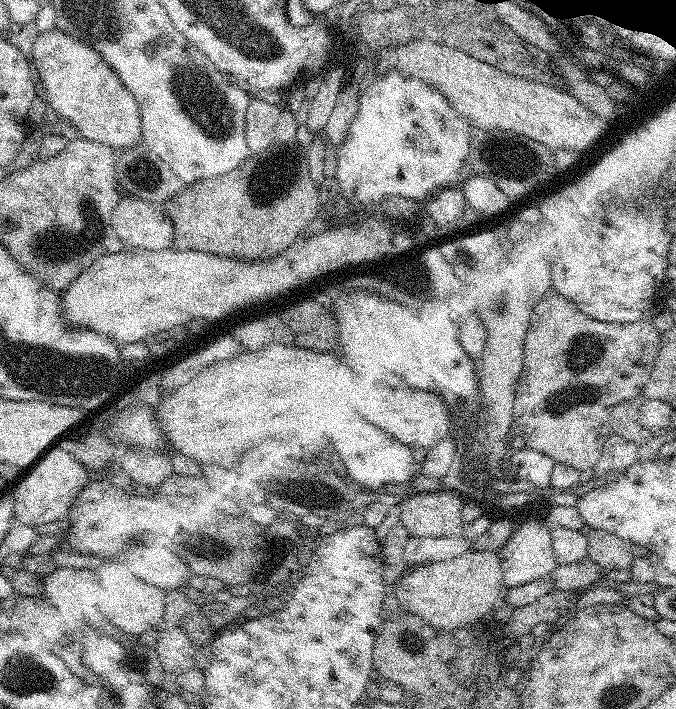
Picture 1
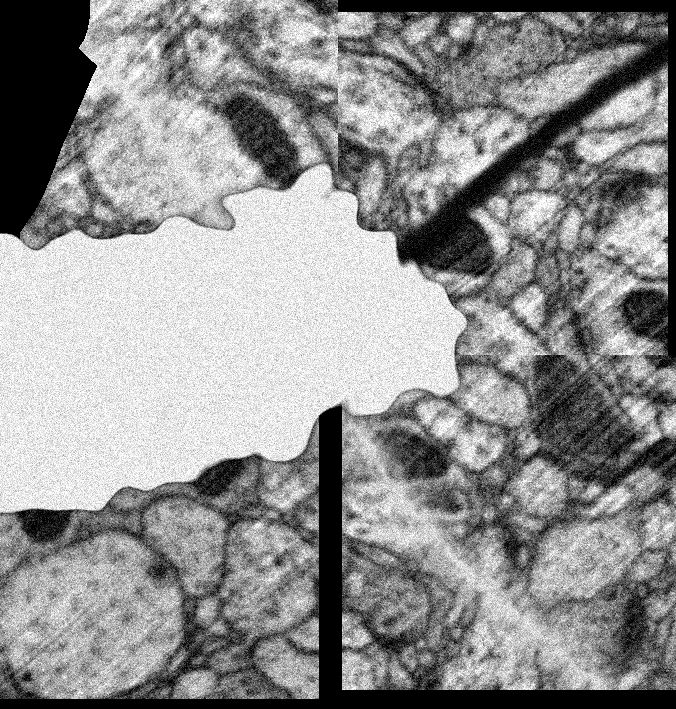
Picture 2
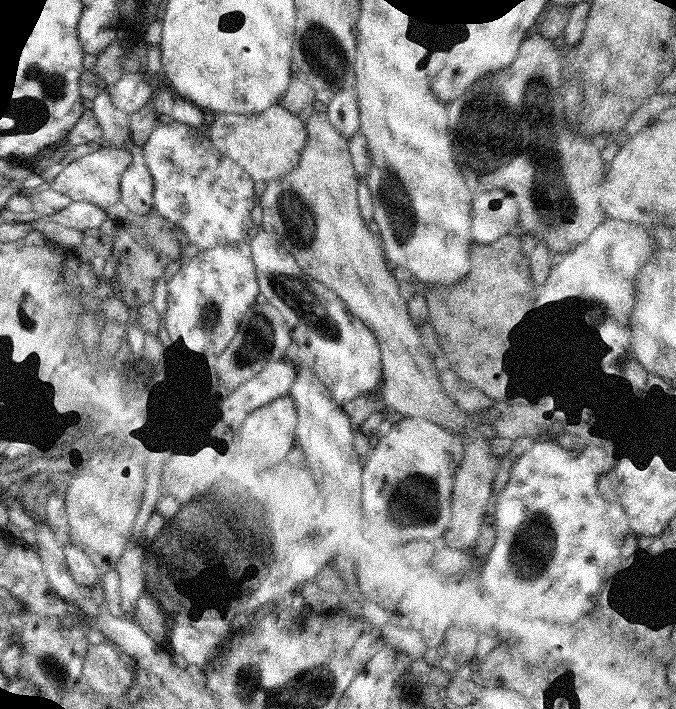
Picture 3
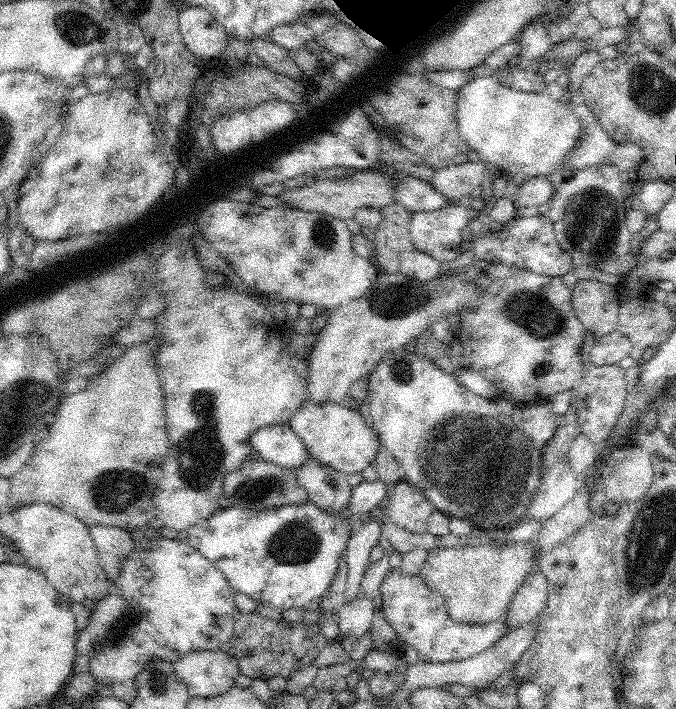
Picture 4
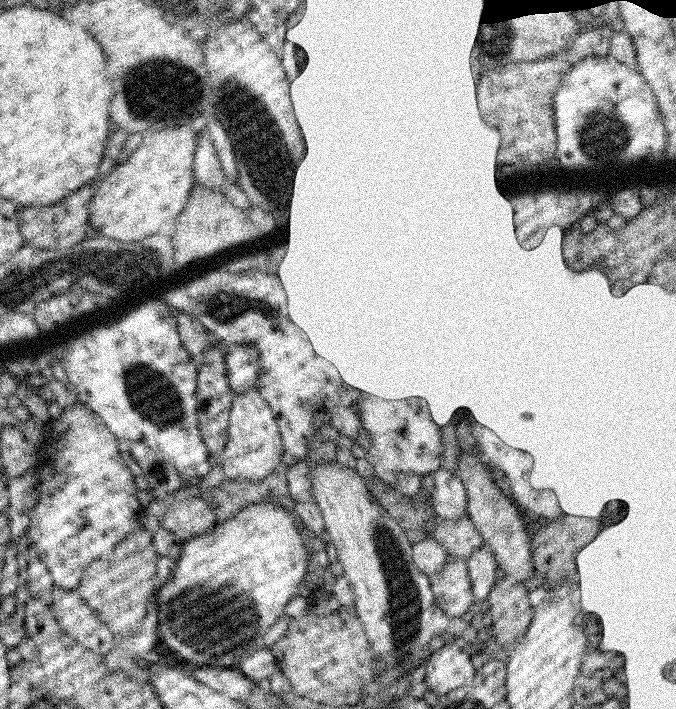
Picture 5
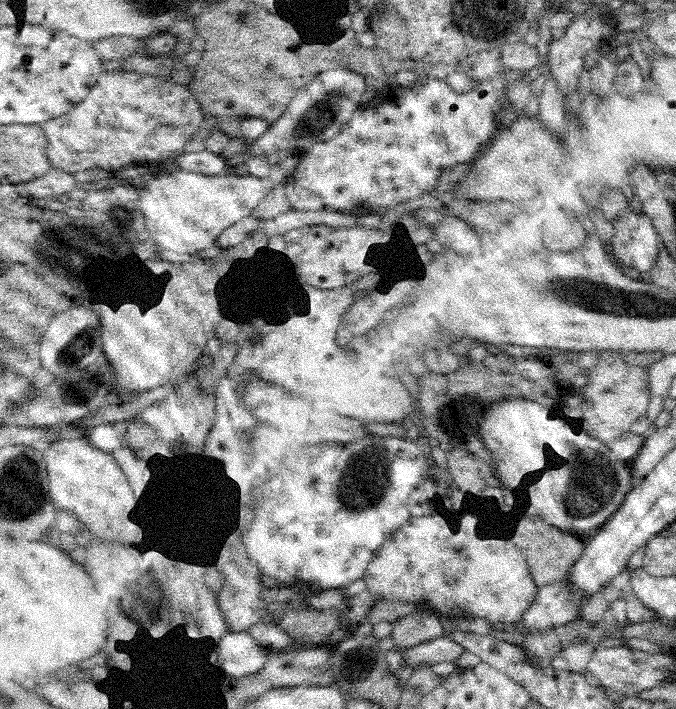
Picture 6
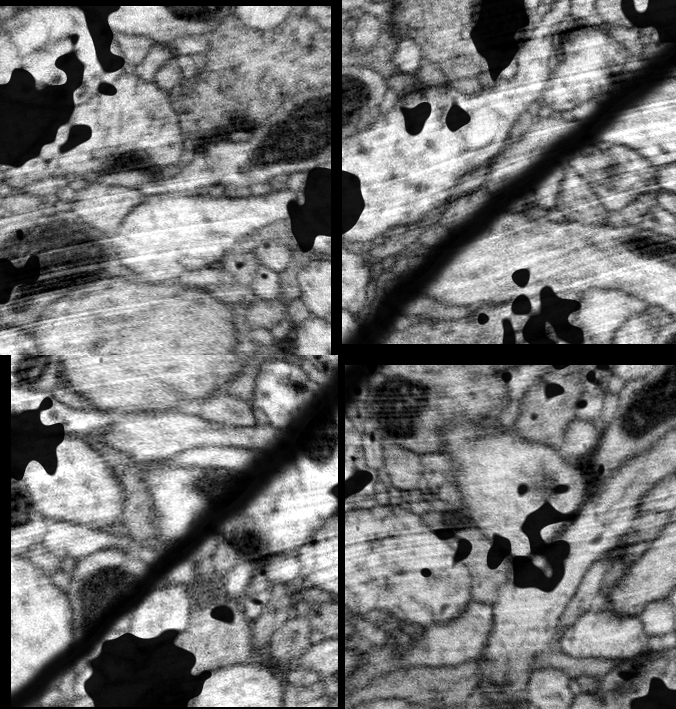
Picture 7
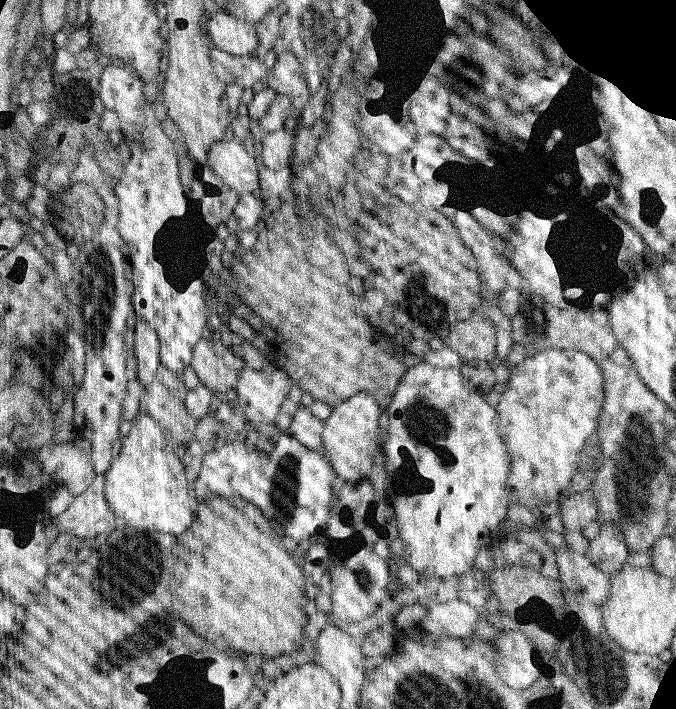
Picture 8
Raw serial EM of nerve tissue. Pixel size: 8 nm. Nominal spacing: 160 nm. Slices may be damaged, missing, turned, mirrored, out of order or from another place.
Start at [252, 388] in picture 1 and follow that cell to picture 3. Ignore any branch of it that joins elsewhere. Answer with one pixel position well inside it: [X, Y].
[324, 433]

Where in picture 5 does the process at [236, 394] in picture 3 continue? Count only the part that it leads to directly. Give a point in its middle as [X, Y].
[242, 360]

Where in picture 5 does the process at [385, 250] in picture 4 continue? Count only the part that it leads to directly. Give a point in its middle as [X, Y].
[459, 538]

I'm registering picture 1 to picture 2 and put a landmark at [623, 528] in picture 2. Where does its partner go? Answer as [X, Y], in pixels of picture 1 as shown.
[489, 572]

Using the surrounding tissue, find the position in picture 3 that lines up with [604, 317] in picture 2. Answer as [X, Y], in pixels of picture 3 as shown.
[325, 646]

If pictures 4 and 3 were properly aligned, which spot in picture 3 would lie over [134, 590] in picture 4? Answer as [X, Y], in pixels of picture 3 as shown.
[220, 168]

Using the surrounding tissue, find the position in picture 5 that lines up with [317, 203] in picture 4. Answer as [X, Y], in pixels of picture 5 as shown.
[459, 445]

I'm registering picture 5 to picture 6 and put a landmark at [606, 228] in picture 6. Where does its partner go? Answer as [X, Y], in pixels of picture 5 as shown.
[457, 640]

